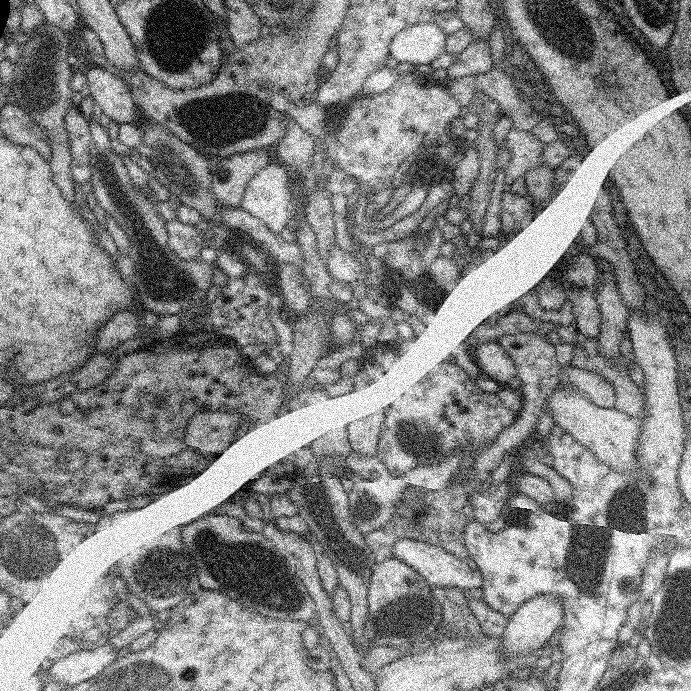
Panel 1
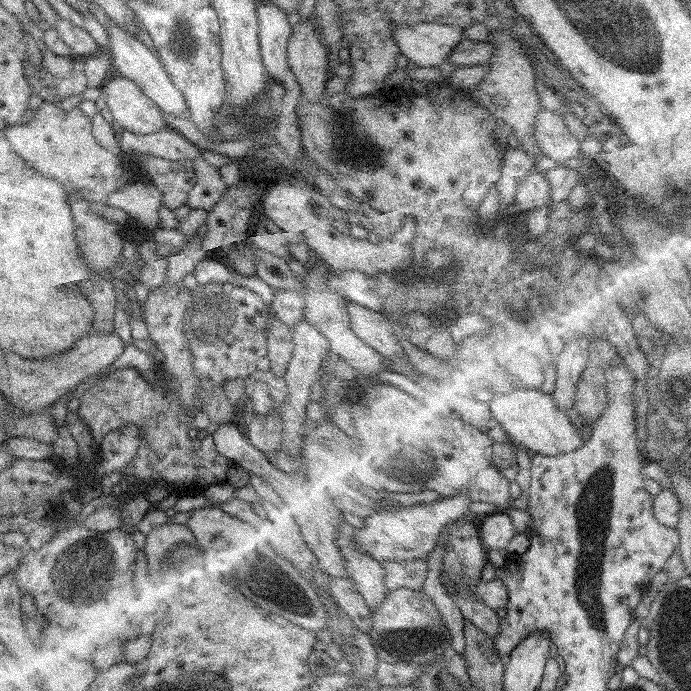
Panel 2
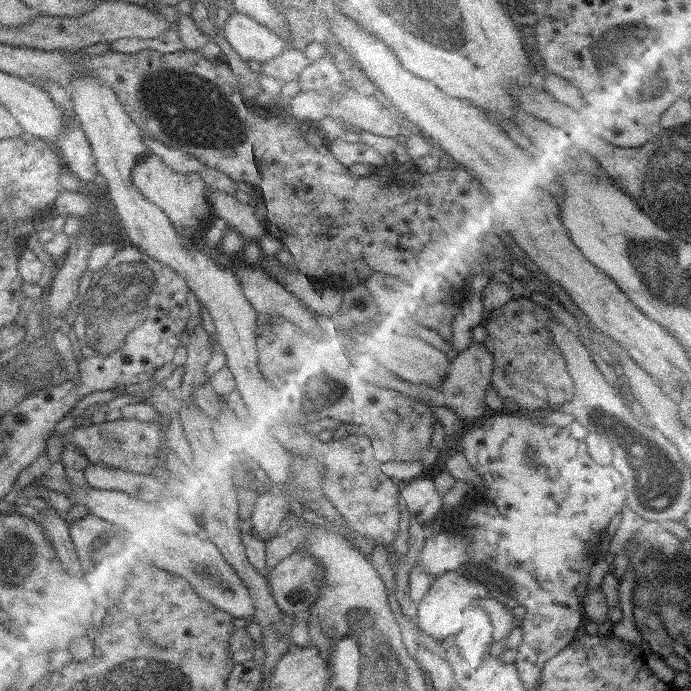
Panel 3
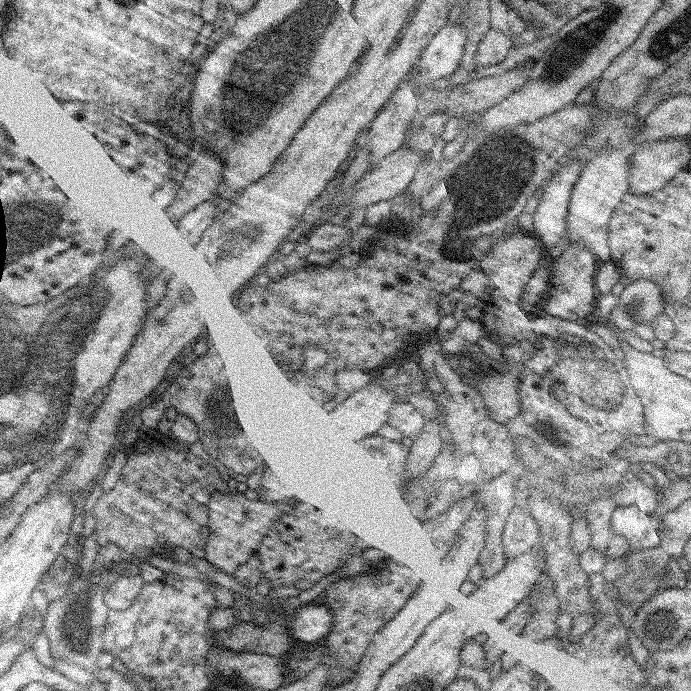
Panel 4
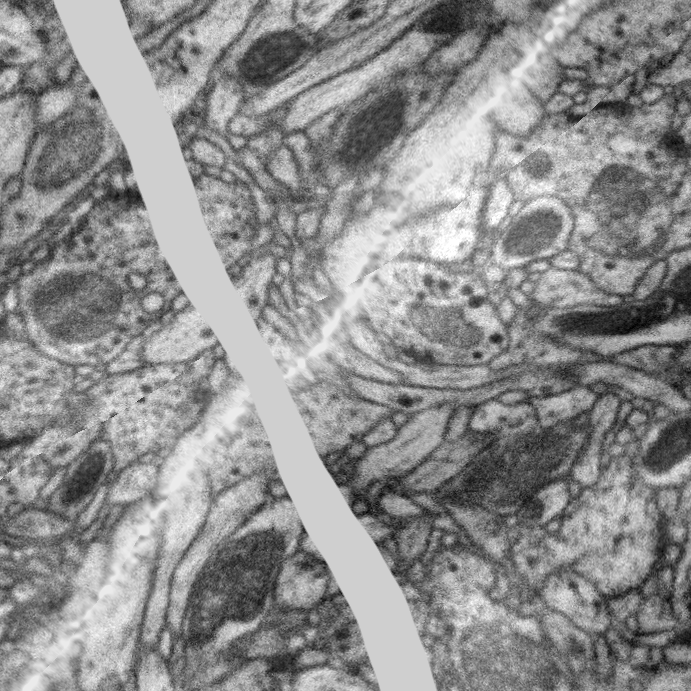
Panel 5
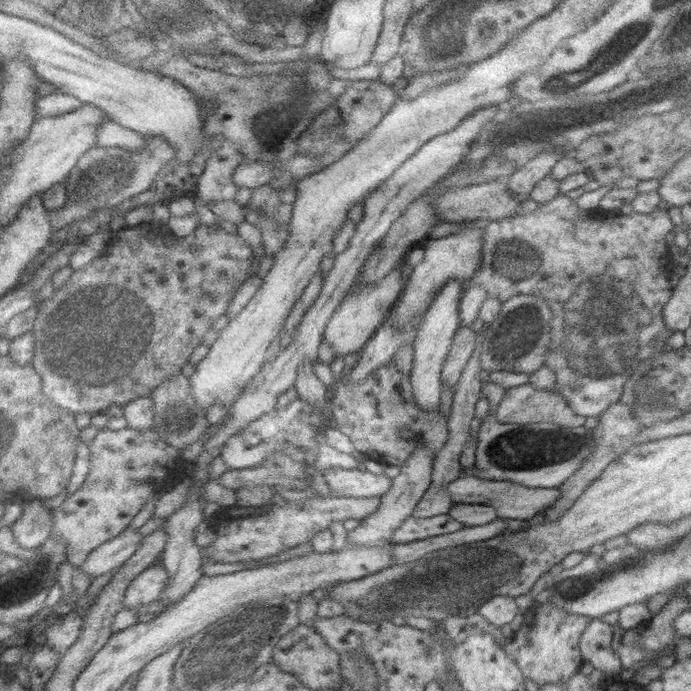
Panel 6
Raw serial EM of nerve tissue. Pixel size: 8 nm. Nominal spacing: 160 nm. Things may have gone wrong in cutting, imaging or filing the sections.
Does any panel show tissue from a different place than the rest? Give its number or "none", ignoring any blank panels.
none

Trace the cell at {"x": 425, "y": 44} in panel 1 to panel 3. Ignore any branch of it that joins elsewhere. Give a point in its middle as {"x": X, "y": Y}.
{"x": 252, "y": 42}

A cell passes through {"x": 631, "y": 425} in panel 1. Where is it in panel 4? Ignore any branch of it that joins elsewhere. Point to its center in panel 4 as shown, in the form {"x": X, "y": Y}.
{"x": 366, "y": 410}

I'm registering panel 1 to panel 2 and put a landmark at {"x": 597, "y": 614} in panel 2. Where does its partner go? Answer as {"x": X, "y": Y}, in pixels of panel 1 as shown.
{"x": 598, "y": 598}

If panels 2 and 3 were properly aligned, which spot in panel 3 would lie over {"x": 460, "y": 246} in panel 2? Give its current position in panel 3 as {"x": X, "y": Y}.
{"x": 346, "y": 206}

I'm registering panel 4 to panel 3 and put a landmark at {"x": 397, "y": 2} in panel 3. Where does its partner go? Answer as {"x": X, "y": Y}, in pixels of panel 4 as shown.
{"x": 273, "y": 109}

